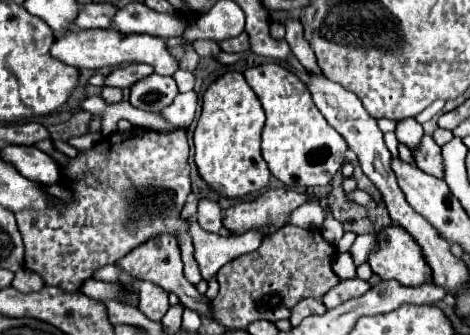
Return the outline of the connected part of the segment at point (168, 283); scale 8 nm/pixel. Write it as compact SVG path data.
M158 234L158 236L150 238L148 242L134 248L128 256L118 260L118 266L136 280L150 280L150 282L162 286L166 292L174 292L186 308L198 312L204 318L212 318L212 300L206 298L204 294L200 294L196 290L196 286L192 286L182 274L180 248L178 248L178 242L176 242L176 238L172 234Z

